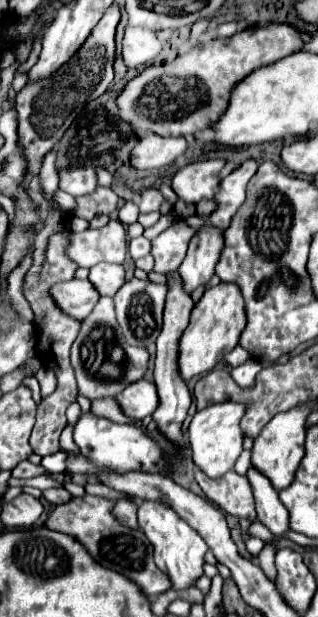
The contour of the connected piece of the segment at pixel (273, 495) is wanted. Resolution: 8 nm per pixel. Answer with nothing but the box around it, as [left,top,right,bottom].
[247,468,289,536]

